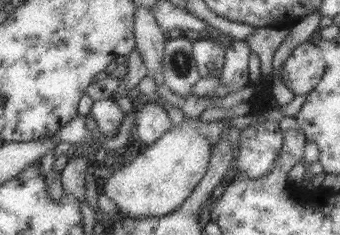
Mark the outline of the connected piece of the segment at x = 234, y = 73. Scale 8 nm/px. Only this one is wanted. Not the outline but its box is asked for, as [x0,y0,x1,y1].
[220,39,252,90]

